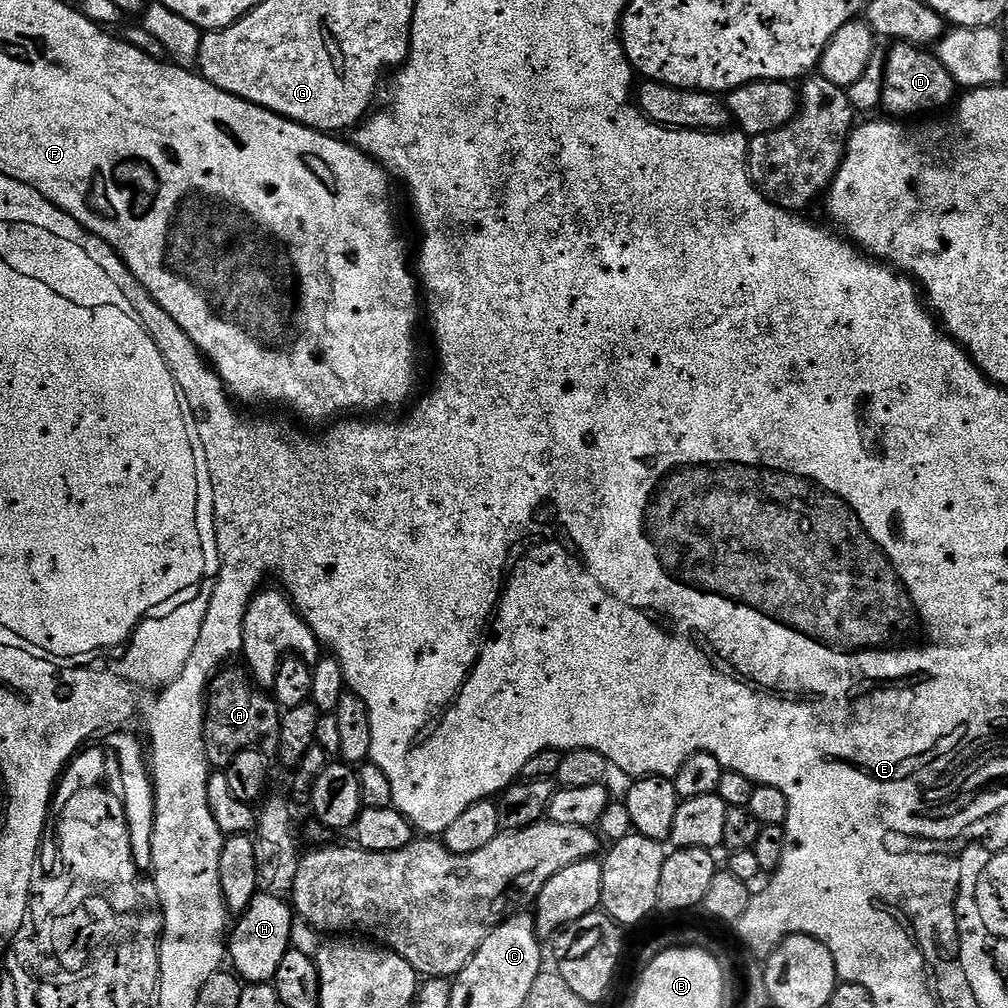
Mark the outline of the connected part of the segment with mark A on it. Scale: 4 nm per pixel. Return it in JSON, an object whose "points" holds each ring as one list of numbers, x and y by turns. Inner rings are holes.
{"points":[[243,667,240,668,217,671,214,676,216,681,210,684,204,722,204,748,208,751,209,765,216,770,227,769,232,759,251,748,261,748,265,753,272,754,280,745,281,708]]}

